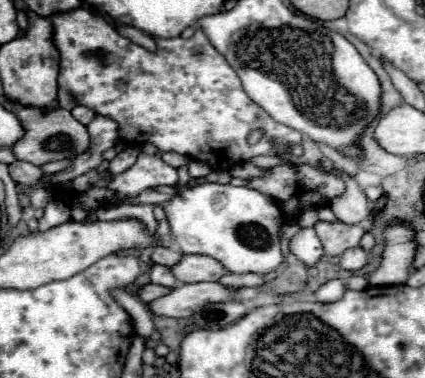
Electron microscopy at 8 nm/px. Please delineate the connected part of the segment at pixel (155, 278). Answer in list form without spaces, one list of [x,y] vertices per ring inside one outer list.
[[[155,264],[151,268],[151,282],[153,284],[161,284],[161,286],[169,286],[169,288],[173,288],[177,284],[175,276],[171,274],[171,270],[167,266],[159,266],[159,264]]]

